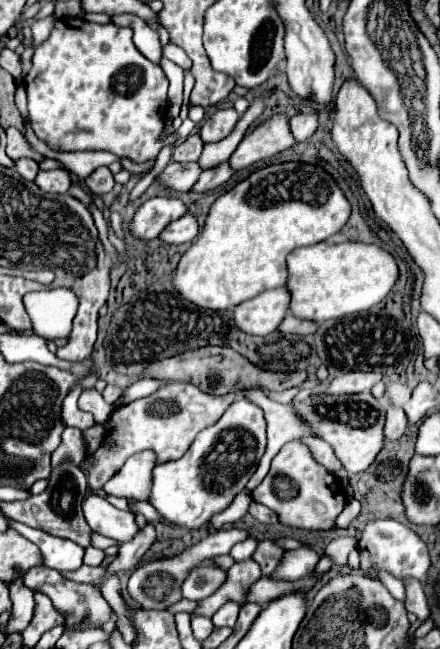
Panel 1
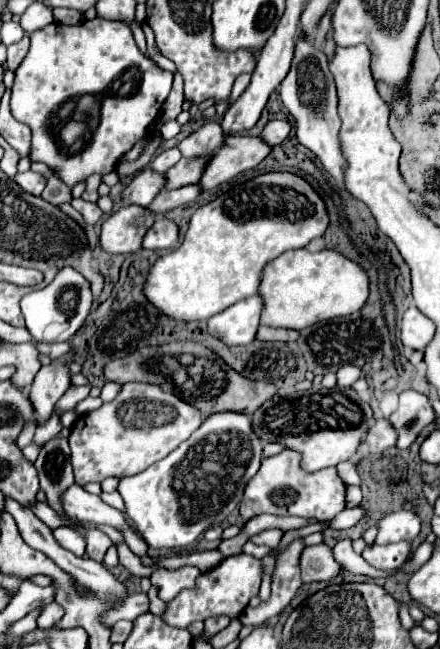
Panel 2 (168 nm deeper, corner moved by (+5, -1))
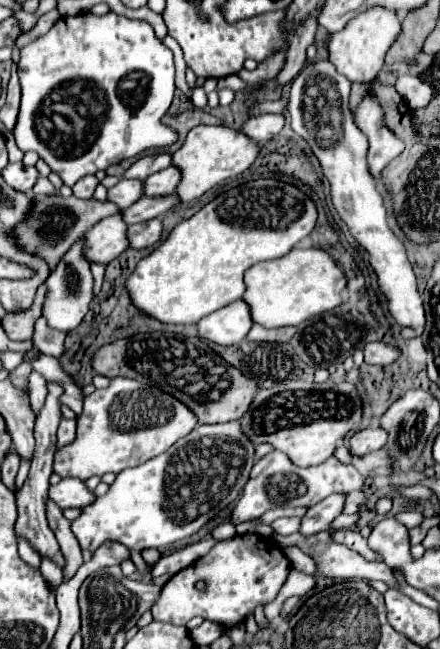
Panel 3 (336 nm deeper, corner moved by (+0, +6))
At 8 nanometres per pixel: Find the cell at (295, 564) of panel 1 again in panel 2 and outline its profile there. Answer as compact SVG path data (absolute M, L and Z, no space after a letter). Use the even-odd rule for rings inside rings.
M325 544L307 546L301 552L301 580L303 582L331 580L339 572L341 572L341 566L333 560L329 546L325 546Z

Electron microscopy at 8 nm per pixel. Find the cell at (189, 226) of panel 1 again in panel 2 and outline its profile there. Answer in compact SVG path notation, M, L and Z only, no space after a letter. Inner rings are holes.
M159 214L153 228L143 238L143 248L149 250L173 248L177 240L179 240L179 226L173 220L167 220L163 214Z

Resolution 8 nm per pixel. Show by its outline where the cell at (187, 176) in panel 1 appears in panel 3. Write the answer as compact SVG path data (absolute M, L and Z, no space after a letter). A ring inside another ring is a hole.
M120 179L112 189L108 189L108 201L118 205L120 209L130 207L140 197L142 197L142 183L134 179Z

